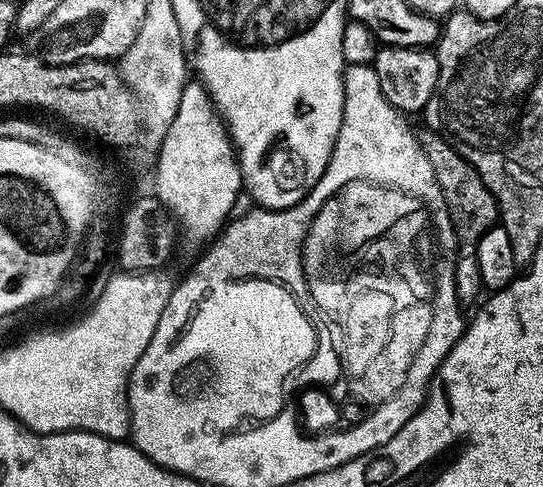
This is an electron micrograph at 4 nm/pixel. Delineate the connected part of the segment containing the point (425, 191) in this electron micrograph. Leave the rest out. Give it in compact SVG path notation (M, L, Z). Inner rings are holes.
M351 64L346 69L345 77L346 102L340 134L332 150L330 165L326 167L320 182L316 182L314 188L322 188L322 192L326 192L328 196L334 188L338 188L350 178L370 176L382 182L398 182L408 190L420 190L422 206L430 202L432 206L428 208L434 208L438 214L438 222L432 224L440 224L442 238L453 243L454 227L430 155L426 152L423 141L418 141L417 134L410 129L410 124L406 121L409 119L390 104L382 89L378 71L369 64Z

